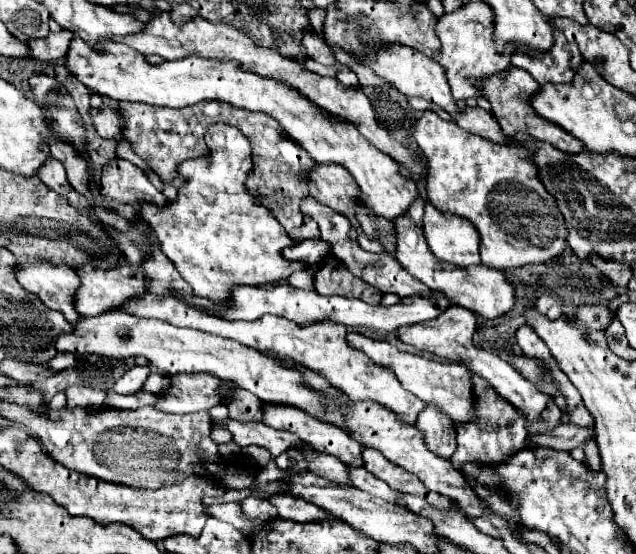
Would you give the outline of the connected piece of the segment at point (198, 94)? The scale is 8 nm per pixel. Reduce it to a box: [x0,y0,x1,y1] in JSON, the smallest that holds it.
[65,37,421,221]

